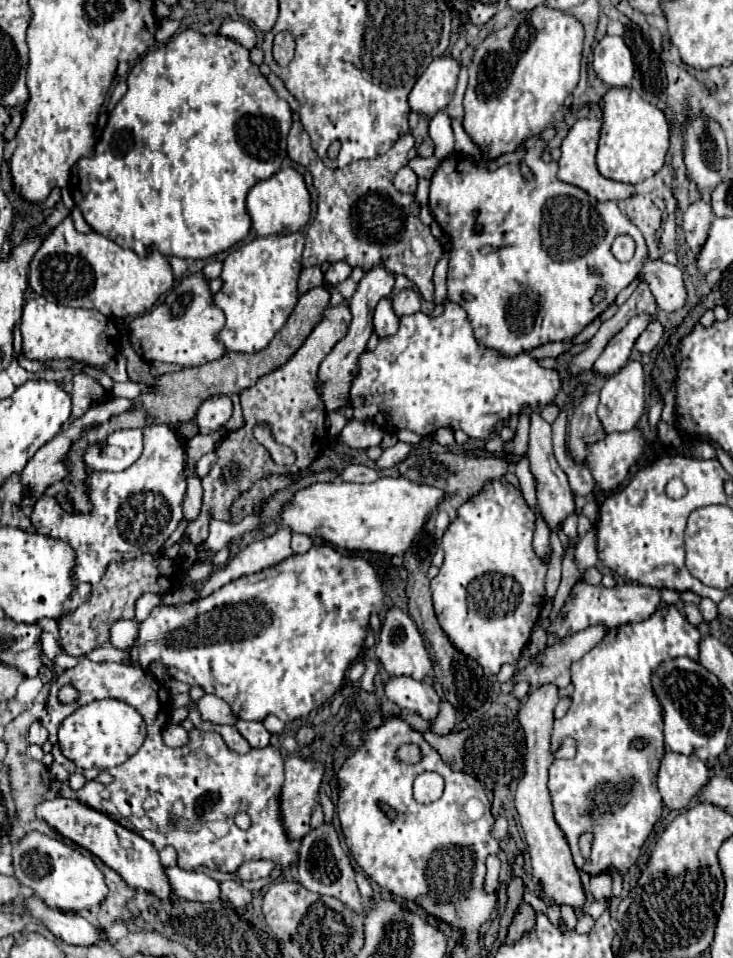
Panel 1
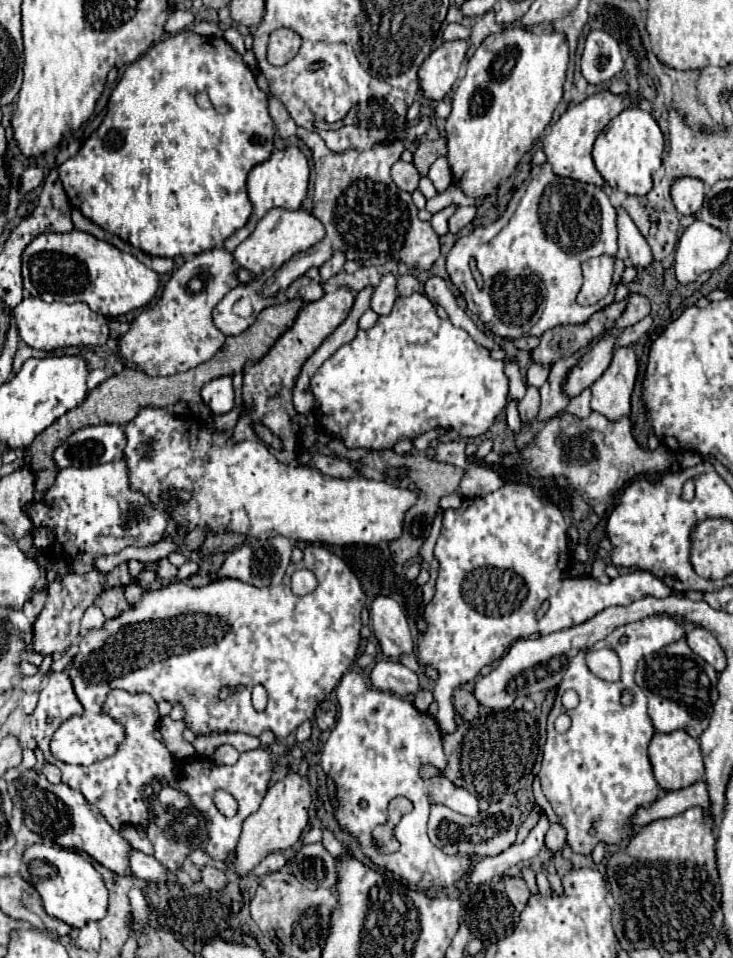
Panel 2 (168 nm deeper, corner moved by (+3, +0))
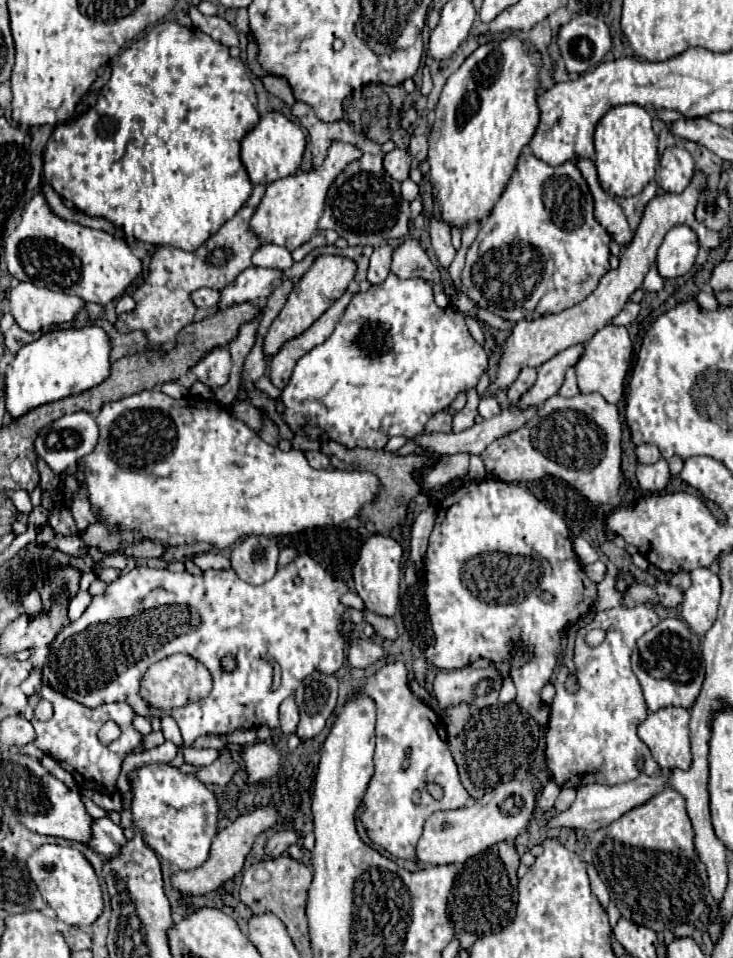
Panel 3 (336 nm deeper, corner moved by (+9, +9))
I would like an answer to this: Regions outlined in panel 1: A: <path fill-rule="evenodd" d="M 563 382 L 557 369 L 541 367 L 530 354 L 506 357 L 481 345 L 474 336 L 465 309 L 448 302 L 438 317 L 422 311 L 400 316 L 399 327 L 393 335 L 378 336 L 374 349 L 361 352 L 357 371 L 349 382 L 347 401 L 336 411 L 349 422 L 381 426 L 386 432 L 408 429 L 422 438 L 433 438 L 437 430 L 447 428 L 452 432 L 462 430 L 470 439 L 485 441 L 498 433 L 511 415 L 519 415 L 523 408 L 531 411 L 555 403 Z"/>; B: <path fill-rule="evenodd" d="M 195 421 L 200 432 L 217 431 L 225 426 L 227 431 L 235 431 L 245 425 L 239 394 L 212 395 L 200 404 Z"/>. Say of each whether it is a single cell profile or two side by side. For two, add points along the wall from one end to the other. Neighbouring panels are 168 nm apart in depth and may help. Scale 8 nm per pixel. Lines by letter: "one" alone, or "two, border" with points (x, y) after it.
A: one
B: two, border (231, 396), (232, 413), (224, 423), (225, 425)

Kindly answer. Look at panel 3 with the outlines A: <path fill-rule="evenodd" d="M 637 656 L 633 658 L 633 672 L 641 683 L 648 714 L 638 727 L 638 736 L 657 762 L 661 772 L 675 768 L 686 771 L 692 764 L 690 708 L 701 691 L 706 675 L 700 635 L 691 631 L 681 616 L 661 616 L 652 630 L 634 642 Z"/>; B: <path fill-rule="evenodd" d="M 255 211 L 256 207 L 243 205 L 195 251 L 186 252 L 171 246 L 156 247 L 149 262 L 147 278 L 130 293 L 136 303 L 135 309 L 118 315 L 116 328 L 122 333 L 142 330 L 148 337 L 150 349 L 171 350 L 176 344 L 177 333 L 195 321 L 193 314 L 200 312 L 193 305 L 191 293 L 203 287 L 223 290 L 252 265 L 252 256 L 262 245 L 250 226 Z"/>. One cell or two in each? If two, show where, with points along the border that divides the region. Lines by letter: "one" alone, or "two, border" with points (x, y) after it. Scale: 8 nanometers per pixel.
A: two, border (689, 709), (680, 705), (669, 704), (654, 711), (648, 711)
B: one

